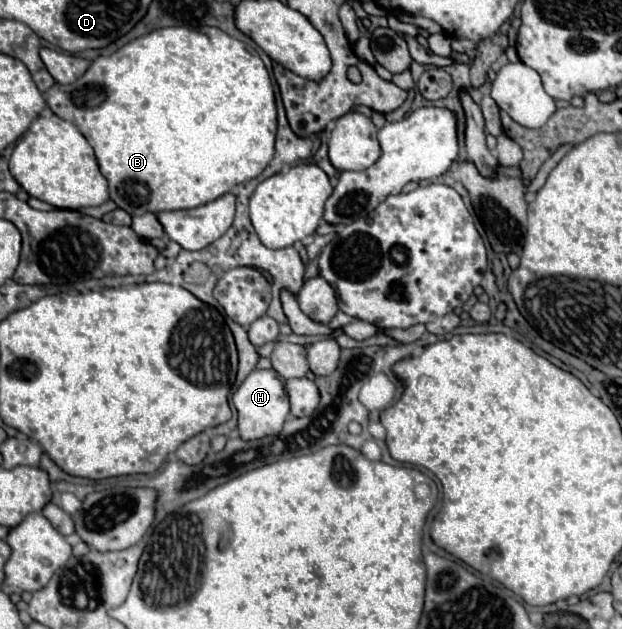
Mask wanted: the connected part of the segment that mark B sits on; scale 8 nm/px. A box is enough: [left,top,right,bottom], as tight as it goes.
[43,27,277,215]

